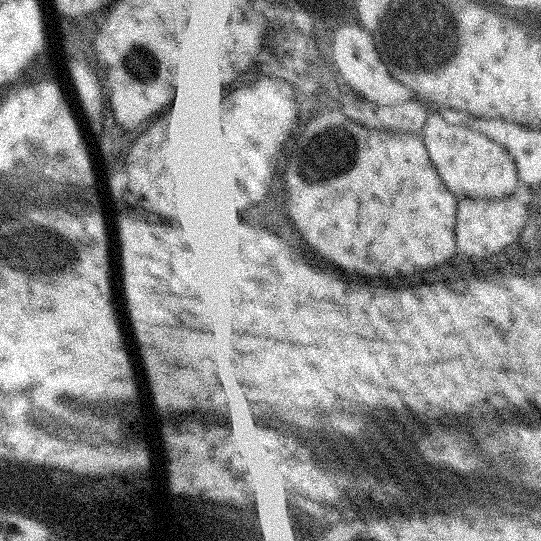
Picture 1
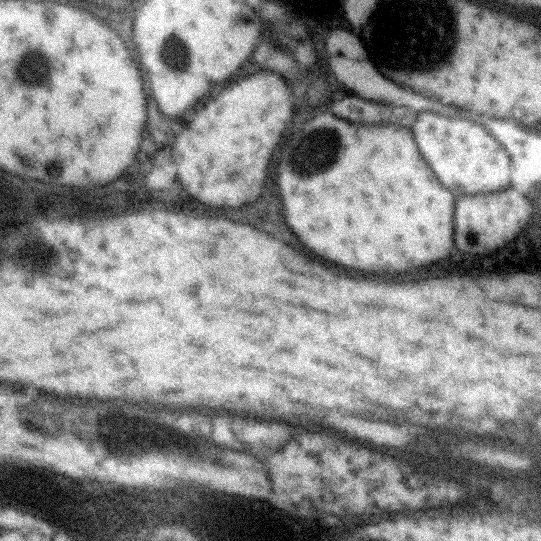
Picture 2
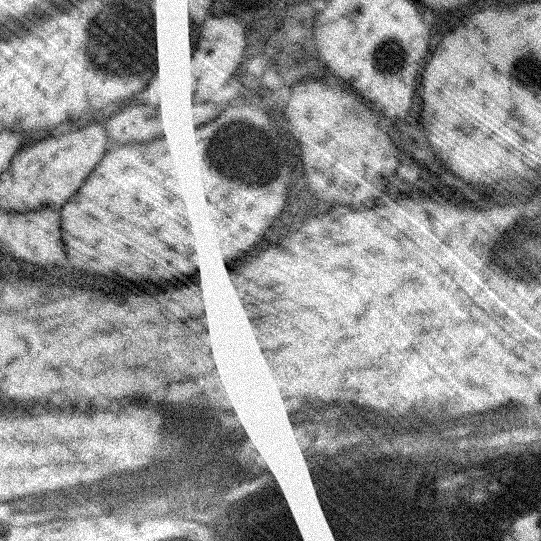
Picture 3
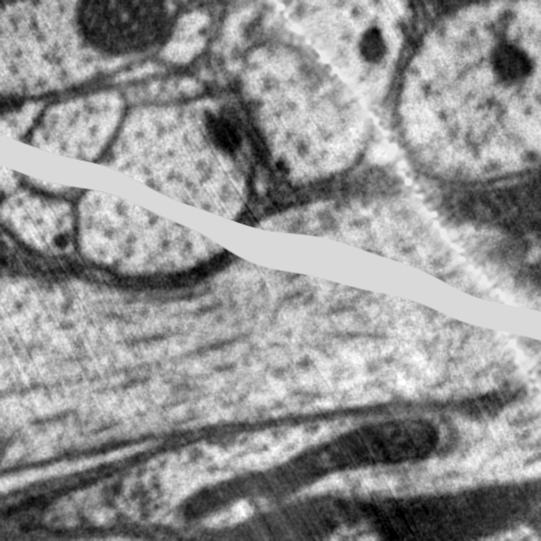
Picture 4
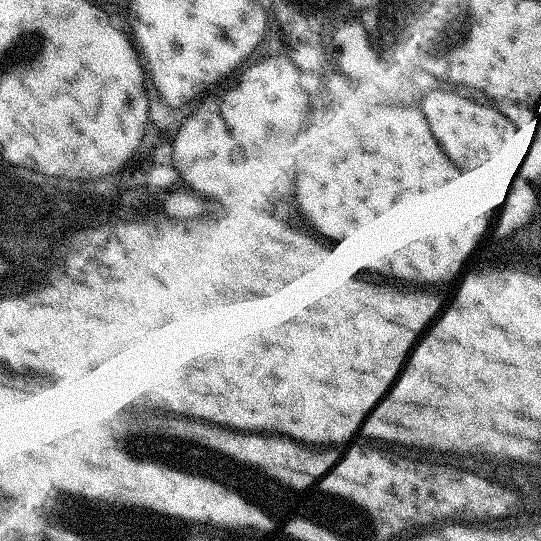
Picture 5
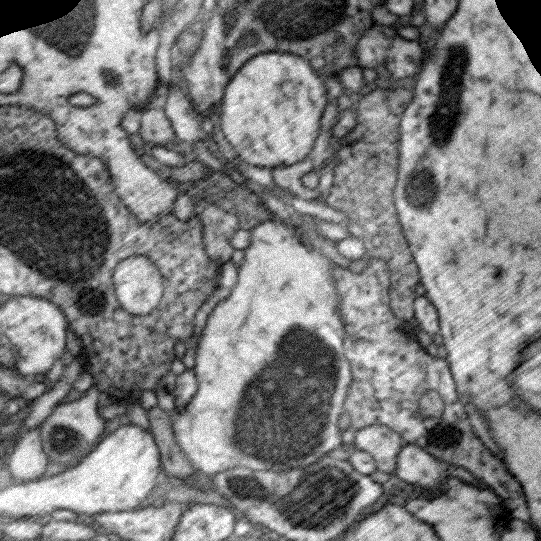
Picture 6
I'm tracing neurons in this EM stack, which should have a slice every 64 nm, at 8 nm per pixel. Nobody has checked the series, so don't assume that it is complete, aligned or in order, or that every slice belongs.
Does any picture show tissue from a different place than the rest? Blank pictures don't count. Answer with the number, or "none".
6

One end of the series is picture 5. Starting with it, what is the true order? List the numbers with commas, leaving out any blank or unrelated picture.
5, 4, 2, 1, 3

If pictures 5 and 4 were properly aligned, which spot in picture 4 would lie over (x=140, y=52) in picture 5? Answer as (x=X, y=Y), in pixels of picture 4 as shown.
(x=401, y=49)

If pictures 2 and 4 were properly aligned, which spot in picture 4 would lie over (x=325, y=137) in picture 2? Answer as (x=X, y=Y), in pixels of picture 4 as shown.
(x=213, y=121)

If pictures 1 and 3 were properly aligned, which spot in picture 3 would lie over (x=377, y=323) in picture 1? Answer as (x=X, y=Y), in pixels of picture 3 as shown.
(x=155, y=324)

